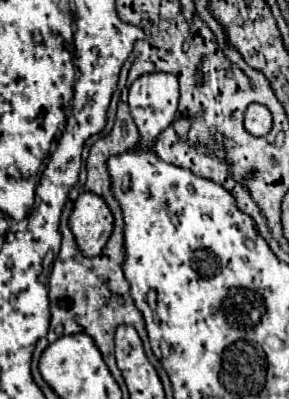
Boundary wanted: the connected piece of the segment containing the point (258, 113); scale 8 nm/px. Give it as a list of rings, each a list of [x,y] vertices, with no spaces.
[[[249,104],[245,112],[245,128],[253,136],[265,136],[271,132],[271,112],[269,108],[263,108],[263,104]]]

